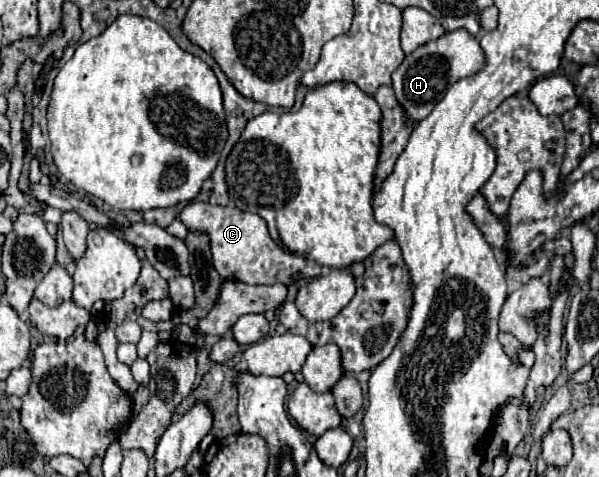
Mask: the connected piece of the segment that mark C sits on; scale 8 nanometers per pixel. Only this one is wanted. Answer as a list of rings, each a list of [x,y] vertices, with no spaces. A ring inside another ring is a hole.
[[[189,202],[181,212],[179,220],[189,230],[203,230],[211,238],[213,266],[225,280],[239,280],[247,284],[291,284],[291,276],[301,272],[305,278],[315,278],[321,274],[321,266],[305,256],[295,256],[269,236],[265,220],[253,212],[241,212],[235,206],[219,206],[209,202]]]

